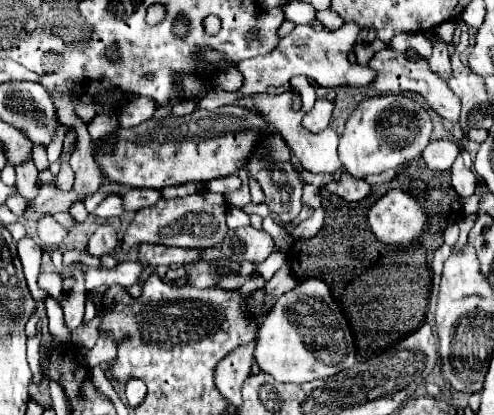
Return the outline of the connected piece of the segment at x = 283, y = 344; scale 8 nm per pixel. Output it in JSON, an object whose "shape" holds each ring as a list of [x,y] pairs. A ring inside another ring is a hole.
{"shape":[[[307,277],[295,285],[295,289],[287,291],[281,295],[263,319],[257,335],[257,345],[255,345],[255,361],[259,365],[261,373],[271,375],[279,383],[307,383],[313,379],[323,379],[331,377],[343,369],[349,369],[357,361],[357,349],[355,341],[351,335],[351,327],[337,305],[337,301],[331,295],[329,285],[323,279],[317,277]]]}

